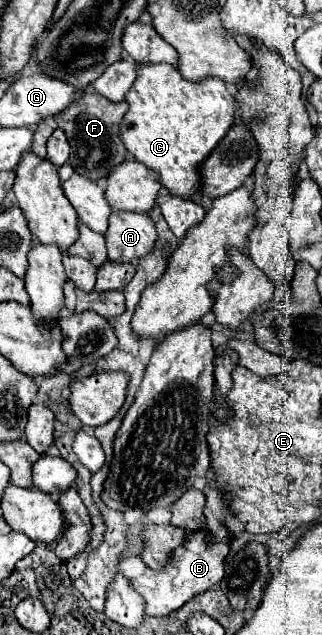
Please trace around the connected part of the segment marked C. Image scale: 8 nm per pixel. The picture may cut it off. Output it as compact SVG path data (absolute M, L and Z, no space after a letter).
M139 65L137 81L133 83L125 99L129 103L129 111L121 121L121 139L125 141L129 153L139 163L157 171L163 187L167 187L171 195L181 199L195 199L203 185L201 165L205 163L209 153L217 147L217 143L225 137L225 133L231 129L235 121L237 101L227 91L225 81L213 77L211 81L193 83L183 79L181 73L171 65Z

